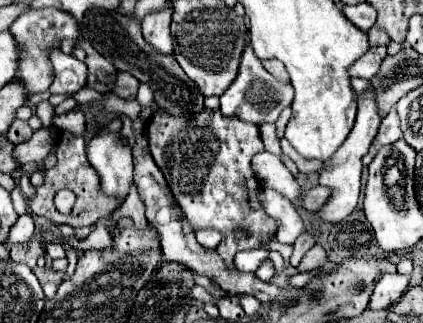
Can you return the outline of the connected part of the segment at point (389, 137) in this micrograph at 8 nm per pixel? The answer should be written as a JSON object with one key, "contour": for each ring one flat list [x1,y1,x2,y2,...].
{"contour":[[392,110,392,112,390,112,390,114,380,122,378,134,376,134,376,138,374,138,374,142,372,142,368,154,364,156,362,162,368,166,368,164,372,162,372,158,376,156,376,152,378,152,382,146,386,146,386,144,394,144,394,142,400,140,400,138,402,138,402,132,400,132,398,114,396,114,396,110]]}

